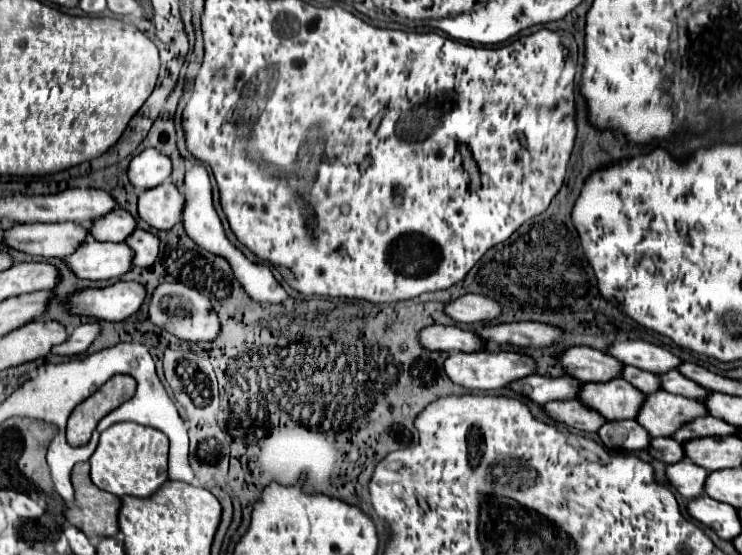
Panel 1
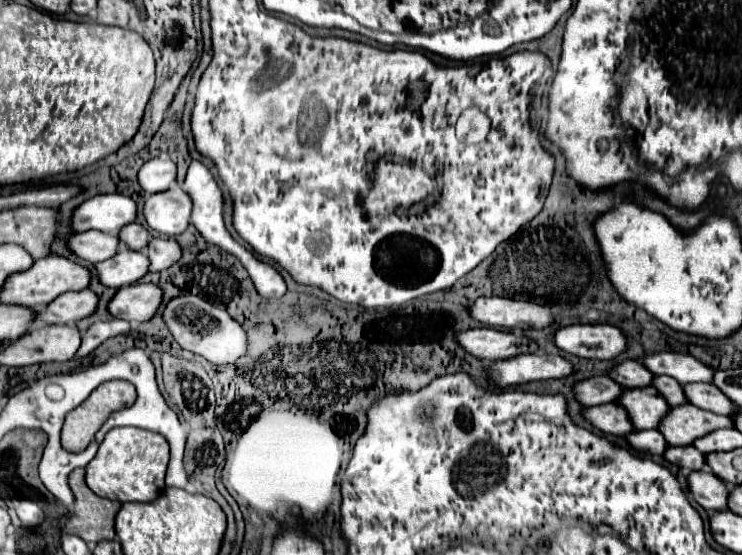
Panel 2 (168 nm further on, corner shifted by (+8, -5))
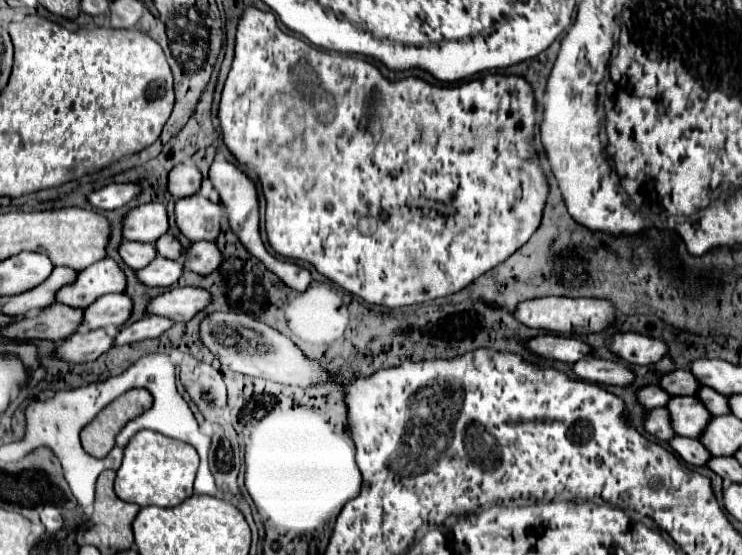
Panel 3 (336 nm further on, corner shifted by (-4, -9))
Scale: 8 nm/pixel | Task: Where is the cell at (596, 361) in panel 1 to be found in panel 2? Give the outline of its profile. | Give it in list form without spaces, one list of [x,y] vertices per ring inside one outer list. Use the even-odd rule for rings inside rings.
[[[624,360],[620,364],[614,364],[608,370],[610,378],[616,378],[616,382],[620,382],[620,386],[624,388],[632,388],[632,386],[640,386],[646,388],[652,382],[652,374],[636,360]]]

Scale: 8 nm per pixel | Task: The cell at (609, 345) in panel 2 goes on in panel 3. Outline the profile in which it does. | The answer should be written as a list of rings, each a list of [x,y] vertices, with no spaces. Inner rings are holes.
[[[614,334],[610,350],[628,364],[654,364],[668,354],[666,342],[642,334]]]

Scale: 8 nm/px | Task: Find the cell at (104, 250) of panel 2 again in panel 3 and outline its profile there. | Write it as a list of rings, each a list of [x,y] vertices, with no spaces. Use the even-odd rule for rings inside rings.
[[[126,240],[120,246],[120,256],[130,268],[140,270],[140,268],[148,266],[158,254],[156,254],[154,244],[142,244],[142,242],[128,242]]]

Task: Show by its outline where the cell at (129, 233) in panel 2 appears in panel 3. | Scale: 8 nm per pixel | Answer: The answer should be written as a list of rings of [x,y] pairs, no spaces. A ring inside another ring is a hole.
[[[164,234],[164,236],[156,242],[156,248],[158,248],[158,254],[160,254],[160,256],[170,258],[170,260],[178,260],[178,258],[184,254],[184,248],[182,248],[180,240],[178,240],[174,234]]]

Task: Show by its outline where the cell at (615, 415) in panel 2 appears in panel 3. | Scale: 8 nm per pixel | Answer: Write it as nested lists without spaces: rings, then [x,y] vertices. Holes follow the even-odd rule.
[[[666,408],[650,410],[650,416],[646,418],[644,428],[658,440],[672,440],[676,436],[676,432],[670,426],[670,414]]]

